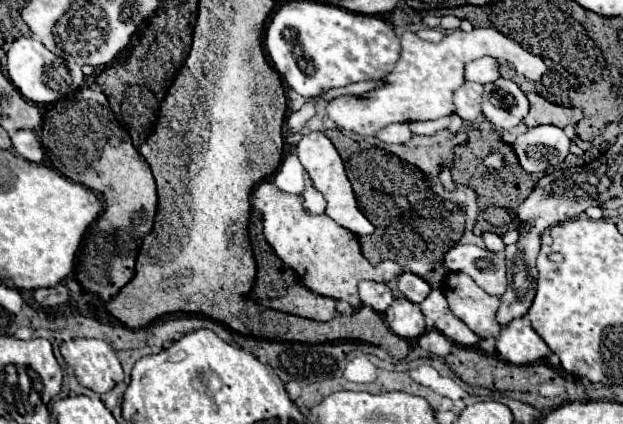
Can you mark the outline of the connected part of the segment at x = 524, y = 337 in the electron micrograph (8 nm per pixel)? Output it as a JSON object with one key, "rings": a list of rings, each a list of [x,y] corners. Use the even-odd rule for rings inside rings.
{"rings":[[[524,317],[510,321],[496,341],[498,355],[512,365],[528,365],[548,359],[550,347],[530,327]]]}

